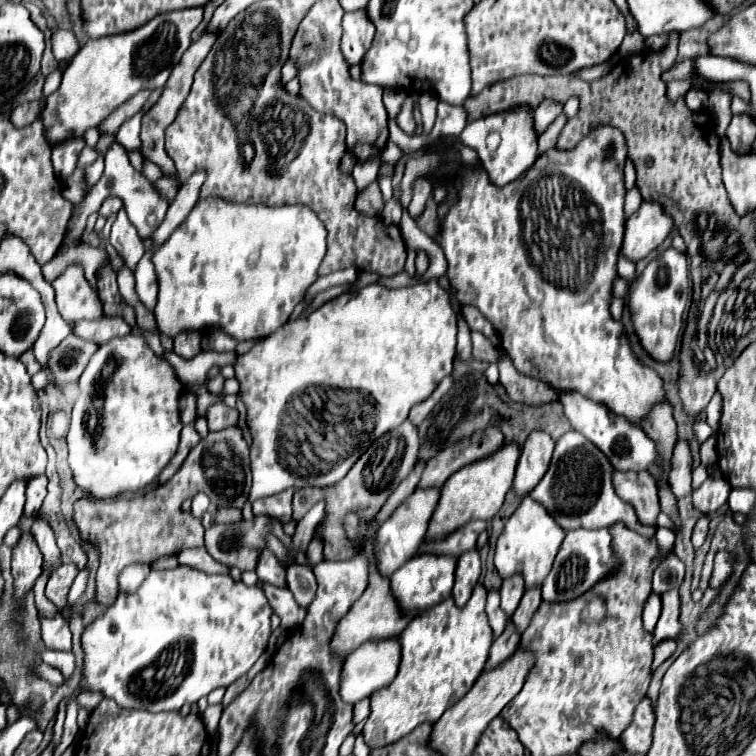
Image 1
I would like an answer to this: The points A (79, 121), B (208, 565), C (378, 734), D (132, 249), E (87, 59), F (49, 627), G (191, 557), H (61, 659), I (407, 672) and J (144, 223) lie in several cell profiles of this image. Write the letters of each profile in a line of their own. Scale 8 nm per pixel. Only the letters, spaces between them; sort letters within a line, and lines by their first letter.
A E
B G
C I
D
F
H
J

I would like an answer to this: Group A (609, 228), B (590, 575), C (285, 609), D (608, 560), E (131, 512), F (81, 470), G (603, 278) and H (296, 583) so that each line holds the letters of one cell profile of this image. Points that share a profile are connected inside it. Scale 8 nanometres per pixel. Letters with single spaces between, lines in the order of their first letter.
A G
B D
C
E
F
H

